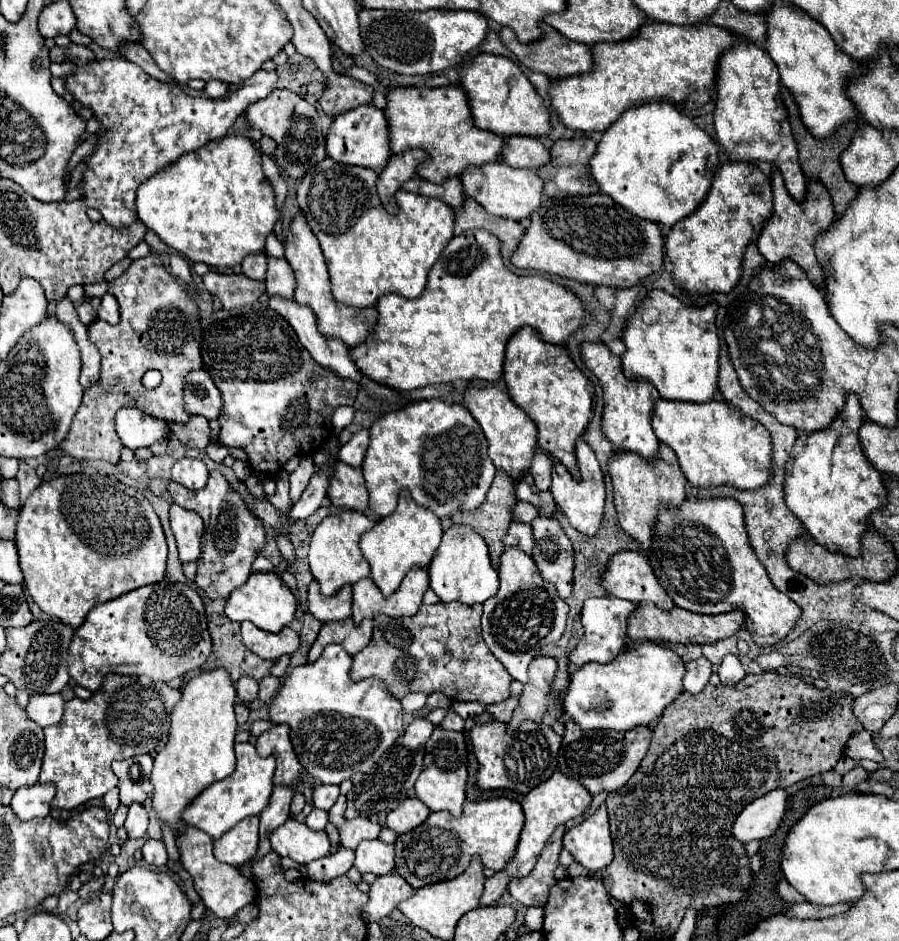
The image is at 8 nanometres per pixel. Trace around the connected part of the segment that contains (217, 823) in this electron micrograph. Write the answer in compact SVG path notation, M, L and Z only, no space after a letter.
M237 743L235 755L237 755L235 771L223 781L215 781L213 785L205 787L205 791L201 791L201 795L193 799L191 805L181 815L185 823L203 829L213 839L219 839L225 831L229 831L241 819L249 815L259 815L267 807L273 791L273 773L275 773L273 757L267 757L267 759L259 757L251 743Z

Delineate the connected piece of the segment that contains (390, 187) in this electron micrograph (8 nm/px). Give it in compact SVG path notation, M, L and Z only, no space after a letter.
M407 149L405 153L389 157L377 179L377 191L387 213L397 213L397 203L393 201L393 195L397 189L401 189L403 181L409 181L415 175L415 167L423 159L425 153L421 153L421 149Z

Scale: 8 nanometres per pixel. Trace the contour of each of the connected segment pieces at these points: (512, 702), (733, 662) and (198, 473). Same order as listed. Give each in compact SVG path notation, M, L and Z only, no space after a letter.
M509 697L509 699L501 701L501 703L485 705L487 713L491 713L497 721L503 721L503 723L507 723L507 721L511 719L511 713L513 713L513 709L515 709L515 707L517 707L517 699L515 699L515 697Z
M727 655L719 665L719 679L723 685L737 685L745 677L745 669L737 655Z
M183 457L179 459L173 469L171 469L171 479L187 489L203 489L205 487L205 481L209 477L209 471L207 467L203 465L203 461L199 459L189 459L189 457Z

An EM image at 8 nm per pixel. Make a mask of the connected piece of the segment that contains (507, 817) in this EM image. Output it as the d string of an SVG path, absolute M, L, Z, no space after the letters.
M507 797L489 801L465 801L461 817L453 817L447 811L435 811L417 829L397 835L395 871L413 889L419 889L431 883L455 879L467 869L471 857L477 853L485 867L493 871L505 869L509 857L513 857L513 847L517 847L523 821L525 817L521 813L521 805Z

